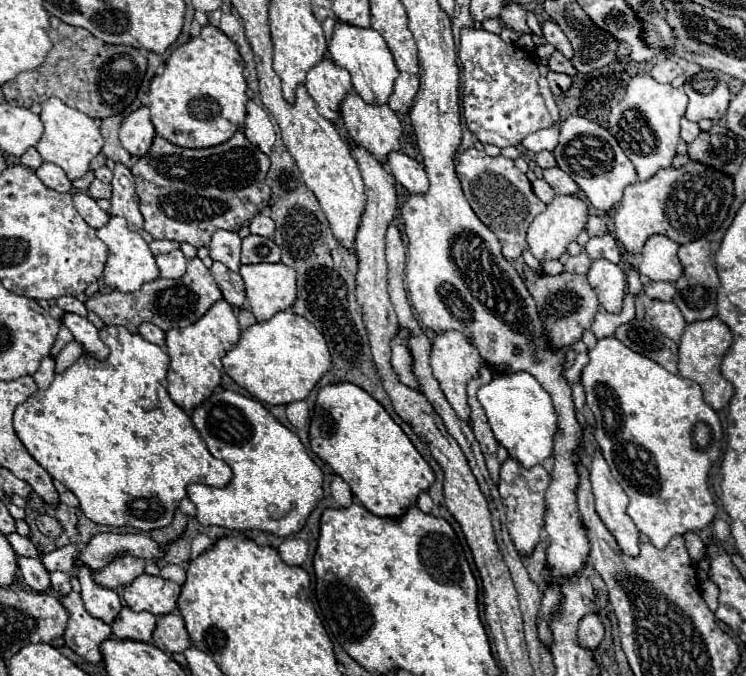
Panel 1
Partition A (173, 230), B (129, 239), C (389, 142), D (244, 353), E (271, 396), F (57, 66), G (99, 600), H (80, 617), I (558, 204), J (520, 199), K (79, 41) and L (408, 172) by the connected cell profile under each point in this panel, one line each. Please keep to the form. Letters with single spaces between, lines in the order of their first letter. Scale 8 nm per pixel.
A
B
C
D E
F K
G
H
I
J
L

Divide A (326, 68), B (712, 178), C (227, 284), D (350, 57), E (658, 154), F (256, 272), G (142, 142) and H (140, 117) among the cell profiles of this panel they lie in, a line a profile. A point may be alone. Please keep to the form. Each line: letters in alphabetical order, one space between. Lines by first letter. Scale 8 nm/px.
A
B
C
D
E
F
G H

